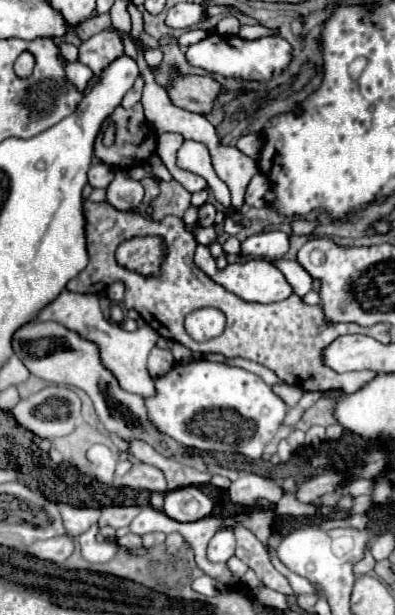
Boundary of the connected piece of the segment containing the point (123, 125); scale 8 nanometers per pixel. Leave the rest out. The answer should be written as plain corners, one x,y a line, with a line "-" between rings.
140,102
128,110
118,106
110,114
106,126
108,124
114,124
116,128
114,144
104,146
102,132
100,132
100,136
96,138
96,146
94,146
94,154
104,164
128,168
132,164
144,162
146,158
150,158
150,154
156,152
156,134
152,128
148,128

